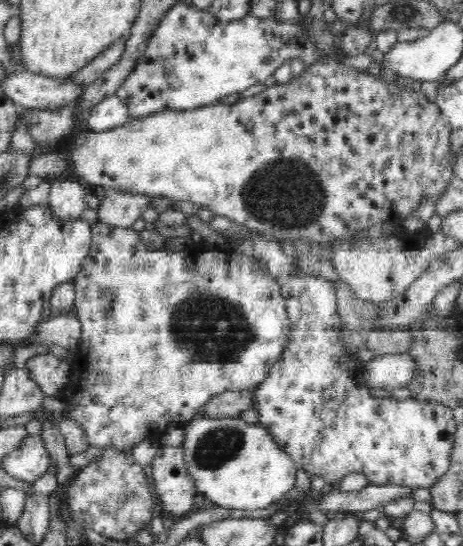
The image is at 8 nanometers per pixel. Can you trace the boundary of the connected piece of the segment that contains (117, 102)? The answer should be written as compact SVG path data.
M115 94L95 104L85 120L84 129L104 131L122 125L129 119L127 105Z

